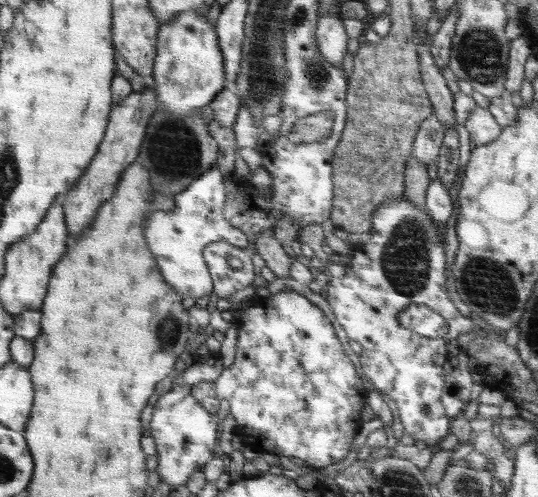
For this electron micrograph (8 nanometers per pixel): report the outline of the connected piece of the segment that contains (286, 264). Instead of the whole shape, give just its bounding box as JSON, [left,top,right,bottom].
[258,232,293,279]

